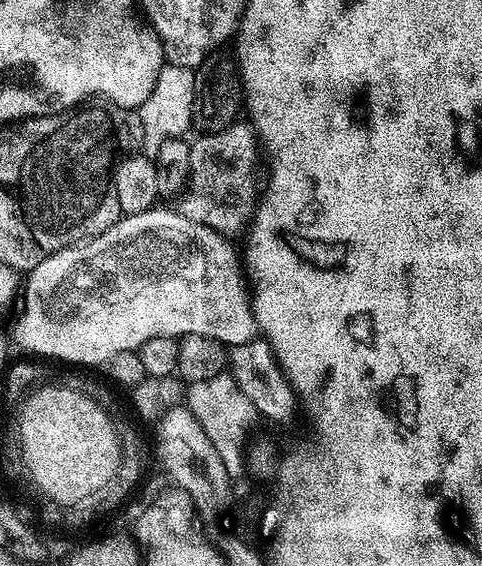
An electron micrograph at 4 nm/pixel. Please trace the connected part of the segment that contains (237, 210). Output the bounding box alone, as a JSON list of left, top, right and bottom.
[177,123,257,238]

